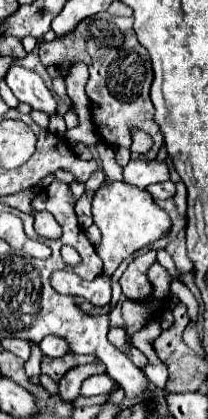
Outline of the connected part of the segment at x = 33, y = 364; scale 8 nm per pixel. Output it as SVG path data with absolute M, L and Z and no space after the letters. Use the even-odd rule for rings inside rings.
M33 343L31 357L29 357L29 361L25 363L25 371L27 371L27 375L29 375L29 377L37 377L37 375L41 373L41 371L39 371L41 357L43 357L43 353L41 353L41 347L39 347L39 343Z

